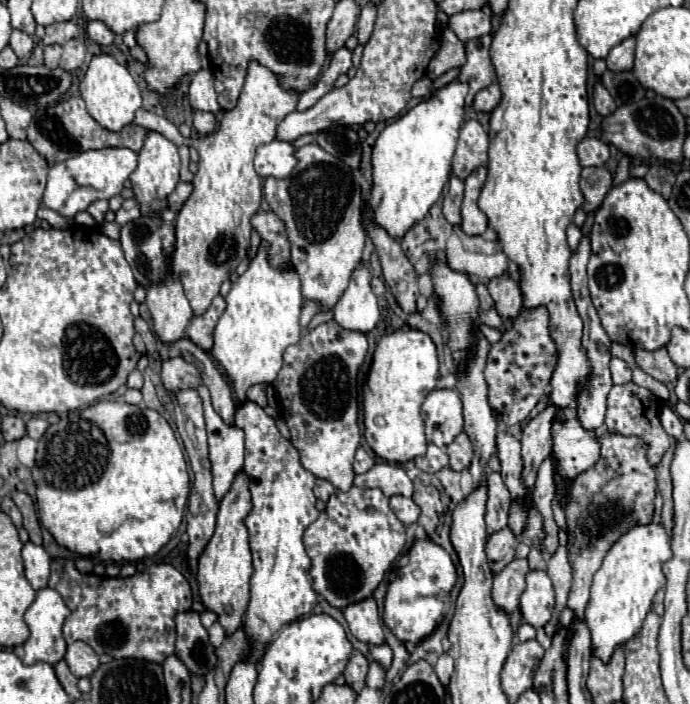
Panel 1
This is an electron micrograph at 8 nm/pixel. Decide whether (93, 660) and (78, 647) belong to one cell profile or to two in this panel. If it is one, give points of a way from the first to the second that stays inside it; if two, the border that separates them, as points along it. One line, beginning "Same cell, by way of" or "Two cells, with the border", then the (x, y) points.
Same cell, by way of (85, 656)

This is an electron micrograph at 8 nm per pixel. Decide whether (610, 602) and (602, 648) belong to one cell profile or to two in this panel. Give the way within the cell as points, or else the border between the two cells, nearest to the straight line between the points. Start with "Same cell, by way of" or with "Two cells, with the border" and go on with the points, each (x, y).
Same cell, by way of (610, 632)

